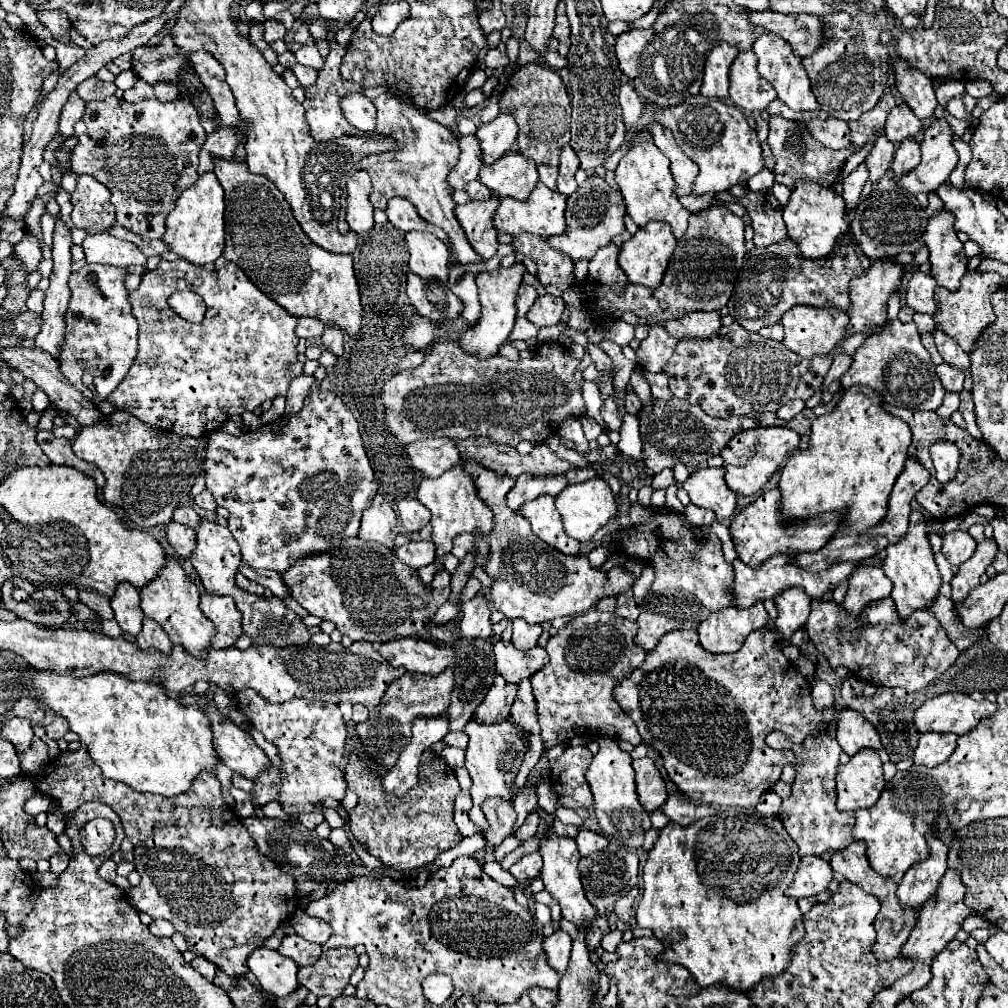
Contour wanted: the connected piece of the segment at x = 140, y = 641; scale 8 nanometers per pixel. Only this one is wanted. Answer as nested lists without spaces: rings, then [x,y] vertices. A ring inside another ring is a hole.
[[[144,616],[142,620],[142,632],[136,636],[136,644],[140,650],[148,650],[150,646],[162,650],[164,654],[170,654],[172,650],[172,642],[168,638],[168,634],[164,634],[164,630],[160,630],[160,626],[156,626],[156,622],[150,622],[148,616]]]

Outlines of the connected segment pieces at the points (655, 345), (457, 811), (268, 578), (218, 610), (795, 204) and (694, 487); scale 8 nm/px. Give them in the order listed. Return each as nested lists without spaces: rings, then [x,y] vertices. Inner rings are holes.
[[[656,324],[650,326],[648,336],[640,342],[636,350],[636,362],[640,368],[650,370],[650,372],[662,372],[668,358],[674,354],[676,348],[676,338],[672,338],[664,326]]]
[[[460,792],[456,796],[456,802],[454,802],[454,822],[460,830],[462,836],[472,836],[476,832],[480,832],[478,826],[472,826],[470,818],[468,818],[468,810],[472,808],[472,800],[470,800],[470,794],[468,792]]]
[[[240,566],[240,572],[246,578],[250,578],[250,580],[262,584],[264,588],[272,590],[274,596],[292,598],[292,594],[288,594],[288,586],[284,586],[284,578],[280,578],[280,574],[276,574],[272,570],[254,570],[254,568],[248,568],[248,566]]]
[[[204,592],[200,598],[200,610],[216,626],[216,638],[212,638],[212,648],[234,646],[234,642],[242,634],[240,612],[236,610],[234,600],[228,596],[216,596]]]
[[[798,180],[794,184],[790,200],[784,206],[784,222],[788,228],[788,236],[798,242],[804,258],[816,260],[816,258],[824,258],[832,252],[836,238],[848,230],[844,210],[846,210],[846,204],[842,200],[842,196],[836,194],[832,188],[820,186],[812,180]]]
[[[698,468],[682,484],[692,504],[714,510],[718,520],[732,518],[736,510],[736,494],[726,486],[724,472],[724,468]]]

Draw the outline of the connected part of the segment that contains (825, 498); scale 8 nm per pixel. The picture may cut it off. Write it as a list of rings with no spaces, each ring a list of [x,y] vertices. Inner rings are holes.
[[[854,386],[844,392],[844,398],[838,406],[812,422],[810,446],[792,454],[786,466],[780,472],[778,488],[782,492],[780,500],[780,518],[784,522],[790,520],[806,520],[810,514],[818,516],[822,512],[842,512],[848,514],[842,528],[844,530],[866,530],[868,526],[876,526],[880,518],[888,512],[888,498],[898,474],[904,468],[908,458],[908,446],[912,440],[912,432],[902,418],[888,414],[882,408],[882,396],[879,392],[866,386]]]

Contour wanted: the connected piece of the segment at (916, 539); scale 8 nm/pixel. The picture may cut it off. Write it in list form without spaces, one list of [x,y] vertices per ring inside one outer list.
[[[913,510],[910,515],[910,528],[902,536],[900,542],[890,544],[886,548],[886,558],[884,558],[884,574],[892,580],[892,598],[896,602],[900,618],[908,618],[916,610],[924,610],[938,594],[938,588],[942,584],[942,578],[938,574],[932,546],[928,542],[928,532],[926,518],[922,512]]]

